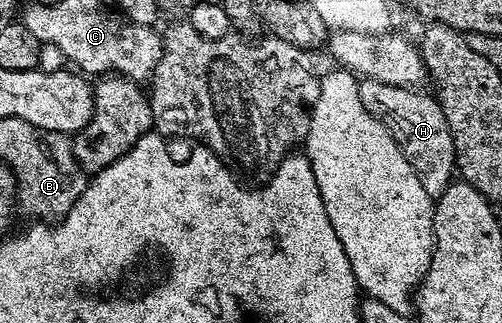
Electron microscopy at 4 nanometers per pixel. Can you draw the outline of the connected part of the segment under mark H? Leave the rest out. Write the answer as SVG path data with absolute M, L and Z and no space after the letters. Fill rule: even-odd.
M362 78L360 84L363 105L374 115L384 116L401 152L407 161L411 161L423 189L427 189L427 193L436 201L448 189L449 184L454 182L457 165L451 129L447 125L447 117L443 117L440 102L432 94L424 95L421 89L396 87L367 78Z

